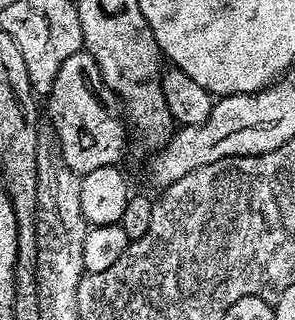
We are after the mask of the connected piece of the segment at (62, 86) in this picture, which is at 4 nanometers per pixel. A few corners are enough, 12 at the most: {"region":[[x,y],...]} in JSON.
{"region":[[64,59],[48,124],[79,175],[118,165],[128,125],[96,59]]}

